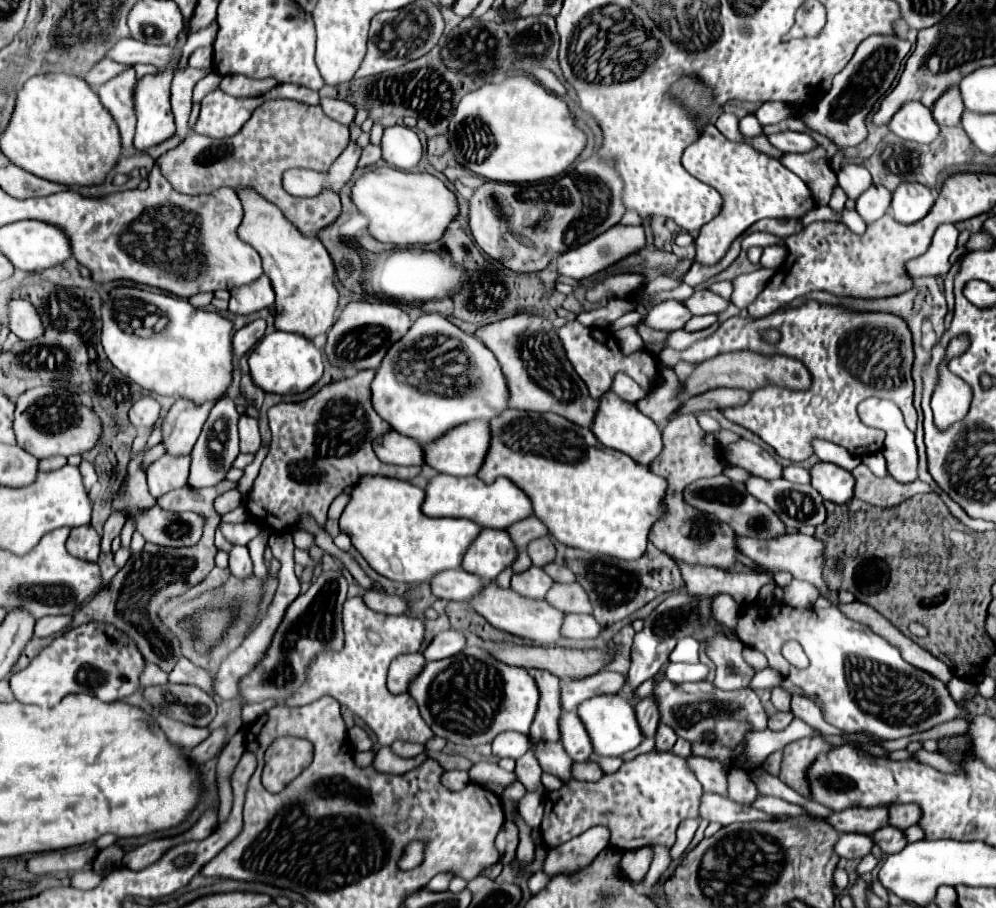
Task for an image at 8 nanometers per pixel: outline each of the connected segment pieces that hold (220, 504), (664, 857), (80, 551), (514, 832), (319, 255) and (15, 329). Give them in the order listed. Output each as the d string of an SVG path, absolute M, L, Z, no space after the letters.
M229 490L229 492L221 494L221 496L215 500L215 510L217 510L217 514L223 516L225 512L235 510L237 506L243 506L243 504L245 504L243 494L239 494L237 490Z
M655 846L653 852L655 852L655 858L653 858L653 862L651 862L649 872L645 874L645 878L647 878L647 888L651 888L651 886L659 880L659 876L667 870L667 866L669 866L669 862L671 862L669 850L667 850L665 846Z
M79 526L79 528L71 530L71 536L67 540L67 552L75 558L81 558L87 562L97 562L99 542L101 542L101 538L93 526Z
M507 820L503 824L503 828L499 830L497 838L495 838L495 846L499 848L503 864L511 864L515 860L517 844L519 844L519 830L517 830L517 826L513 822Z
M235 188L235 192L243 204L243 222L237 228L237 236L257 250L263 260L263 272L271 278L275 290L275 330L295 332L309 340L325 334L335 322L339 292L331 278L335 272L333 262L321 240L299 234L283 212L253 188Z
M13 300L11 306L11 332L21 340L37 340L43 336L43 324L37 308L27 300Z

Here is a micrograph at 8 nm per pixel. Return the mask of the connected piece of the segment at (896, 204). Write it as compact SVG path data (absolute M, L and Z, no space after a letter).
M901 182L893 192L891 214L901 224L913 224L927 216L935 198L931 190L917 182Z

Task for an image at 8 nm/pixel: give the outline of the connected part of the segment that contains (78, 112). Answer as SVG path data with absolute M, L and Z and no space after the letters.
M69 74L33 76L17 92L13 118L3 132L1 150L19 168L63 184L99 186L121 156L121 138L111 114L83 78Z

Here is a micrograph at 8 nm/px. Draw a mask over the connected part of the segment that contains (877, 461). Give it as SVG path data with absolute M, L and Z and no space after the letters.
M881 452L877 454L867 454L861 458L863 464L867 464L867 468L875 474L875 476L887 476L887 468L885 468L885 458Z

